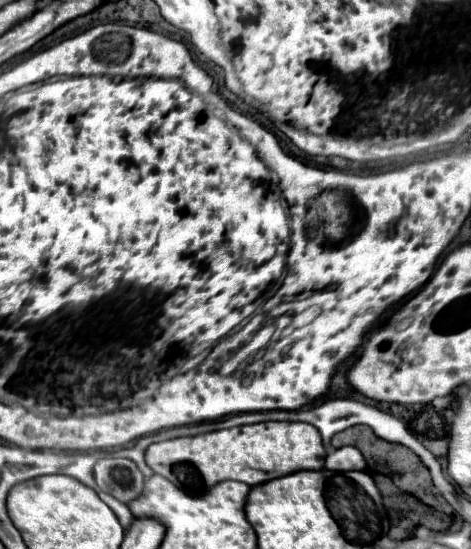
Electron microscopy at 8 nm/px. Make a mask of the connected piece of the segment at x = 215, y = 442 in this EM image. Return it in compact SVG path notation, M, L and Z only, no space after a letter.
M260 422L238 428L214 430L198 436L154 442L146 450L146 464L190 496L204 496L222 480L238 480L248 486L262 484L298 470L322 470L326 450L320 432L306 422Z

